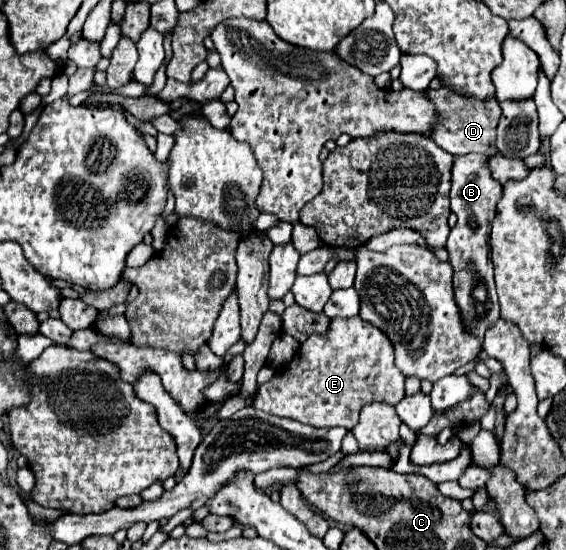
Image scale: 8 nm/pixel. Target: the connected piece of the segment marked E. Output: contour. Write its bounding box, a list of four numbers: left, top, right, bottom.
[253,317,405,429]

